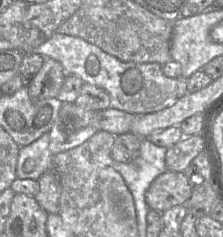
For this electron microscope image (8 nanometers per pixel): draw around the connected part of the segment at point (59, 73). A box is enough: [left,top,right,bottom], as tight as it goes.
[28,57,67,100]

